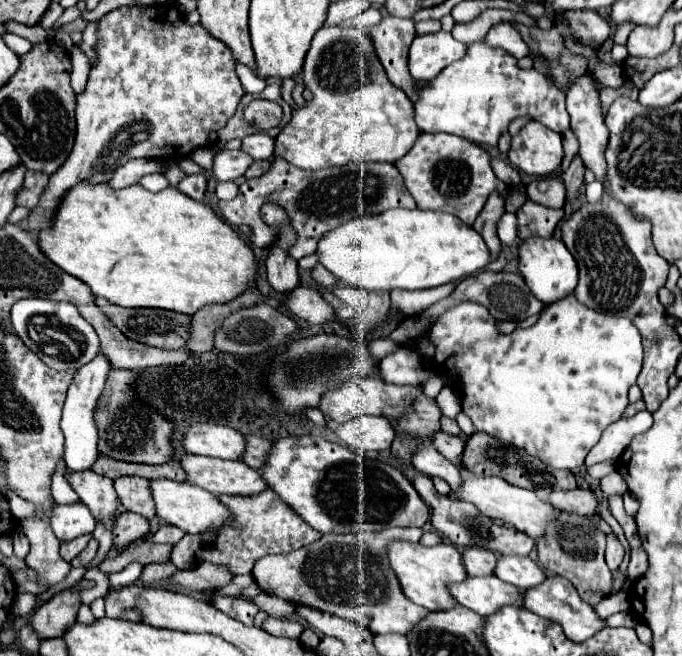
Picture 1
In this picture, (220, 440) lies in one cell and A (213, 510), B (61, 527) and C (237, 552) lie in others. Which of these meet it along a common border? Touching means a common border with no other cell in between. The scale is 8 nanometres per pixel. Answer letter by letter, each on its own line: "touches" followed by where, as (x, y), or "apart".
A: apart
B: apart
C: apart

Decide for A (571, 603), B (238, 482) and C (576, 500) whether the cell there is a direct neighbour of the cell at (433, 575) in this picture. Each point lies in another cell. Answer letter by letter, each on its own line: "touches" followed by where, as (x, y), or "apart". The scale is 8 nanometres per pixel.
A: apart
B: apart
C: apart

